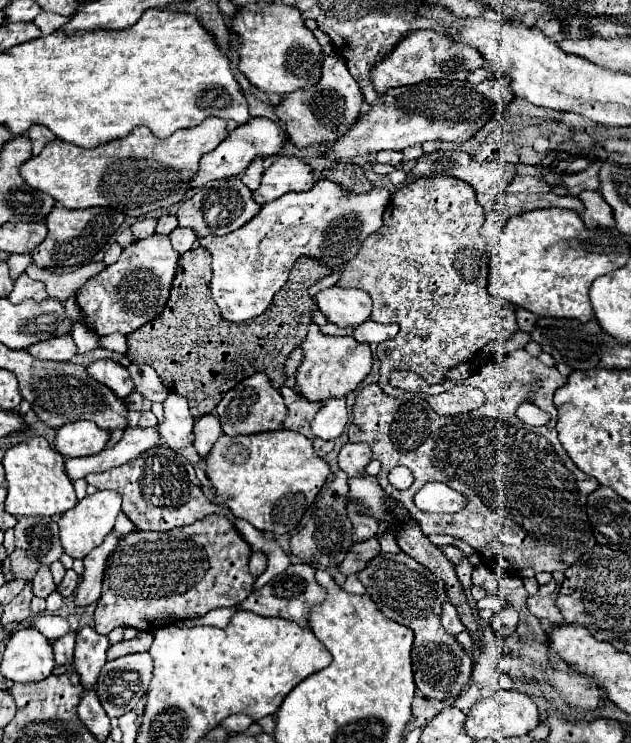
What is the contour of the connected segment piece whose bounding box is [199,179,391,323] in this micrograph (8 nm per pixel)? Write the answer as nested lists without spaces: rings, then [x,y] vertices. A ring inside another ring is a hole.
[[[323,179],[311,191],[285,193],[263,205],[253,221],[225,237],[203,237],[199,243],[213,257],[213,279],[209,287],[221,315],[235,323],[259,317],[267,311],[273,295],[283,287],[299,257],[319,259],[331,271],[337,271],[359,253],[365,237],[383,225],[381,215],[389,203],[391,191],[385,187],[373,187],[369,193],[359,195]]]

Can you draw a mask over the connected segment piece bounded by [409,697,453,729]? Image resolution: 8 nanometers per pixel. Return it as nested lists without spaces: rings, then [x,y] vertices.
[[[415,697],[413,699],[413,721],[409,727],[421,727],[427,725],[441,709],[445,709],[445,705],[453,703],[451,701],[431,701],[431,699],[423,699],[423,697]]]

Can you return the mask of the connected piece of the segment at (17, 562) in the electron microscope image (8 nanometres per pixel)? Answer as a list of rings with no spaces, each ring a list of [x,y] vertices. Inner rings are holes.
[[[15,549],[9,559],[11,559],[11,565],[13,565],[15,577],[31,579],[35,575],[35,571],[39,569],[39,561],[33,559],[33,557],[27,557],[21,549]]]

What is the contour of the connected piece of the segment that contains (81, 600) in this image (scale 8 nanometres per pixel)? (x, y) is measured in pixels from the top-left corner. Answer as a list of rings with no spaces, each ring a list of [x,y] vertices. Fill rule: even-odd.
[[[109,533],[105,541],[89,553],[89,557],[83,559],[85,563],[85,573],[81,575],[81,583],[75,591],[75,605],[77,607],[87,607],[99,601],[101,597],[101,581],[103,581],[103,569],[109,553],[115,549],[119,537],[115,533]]]

